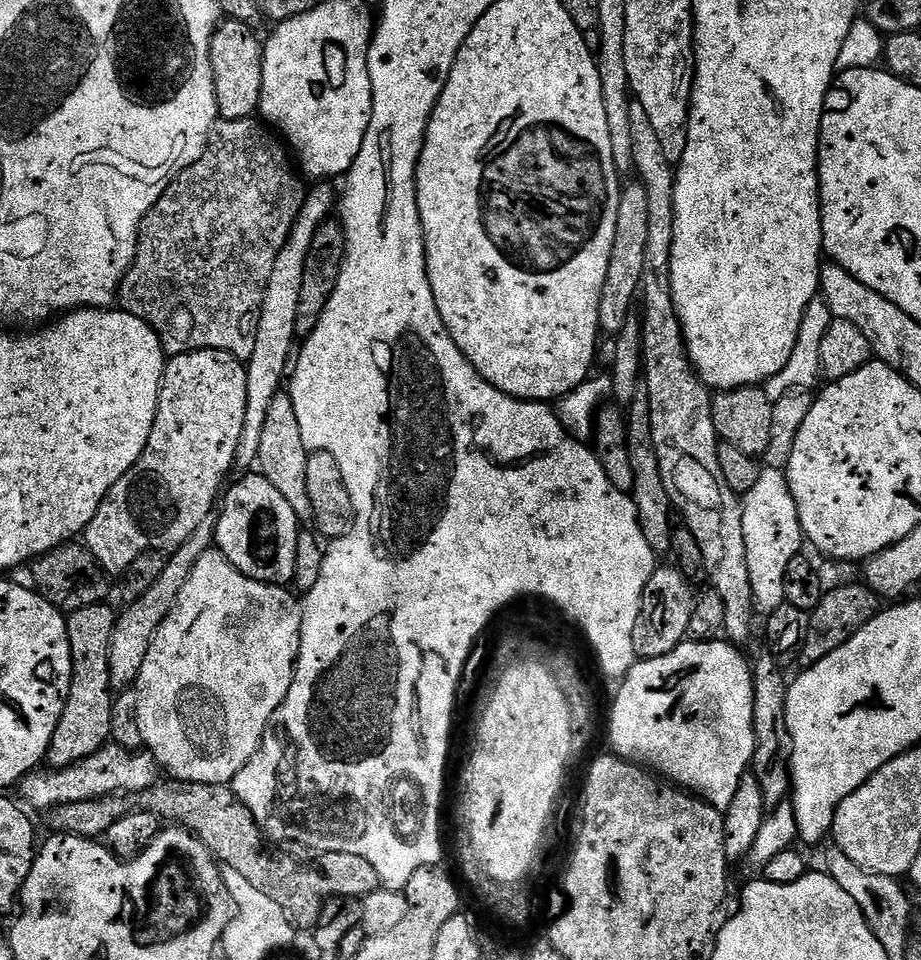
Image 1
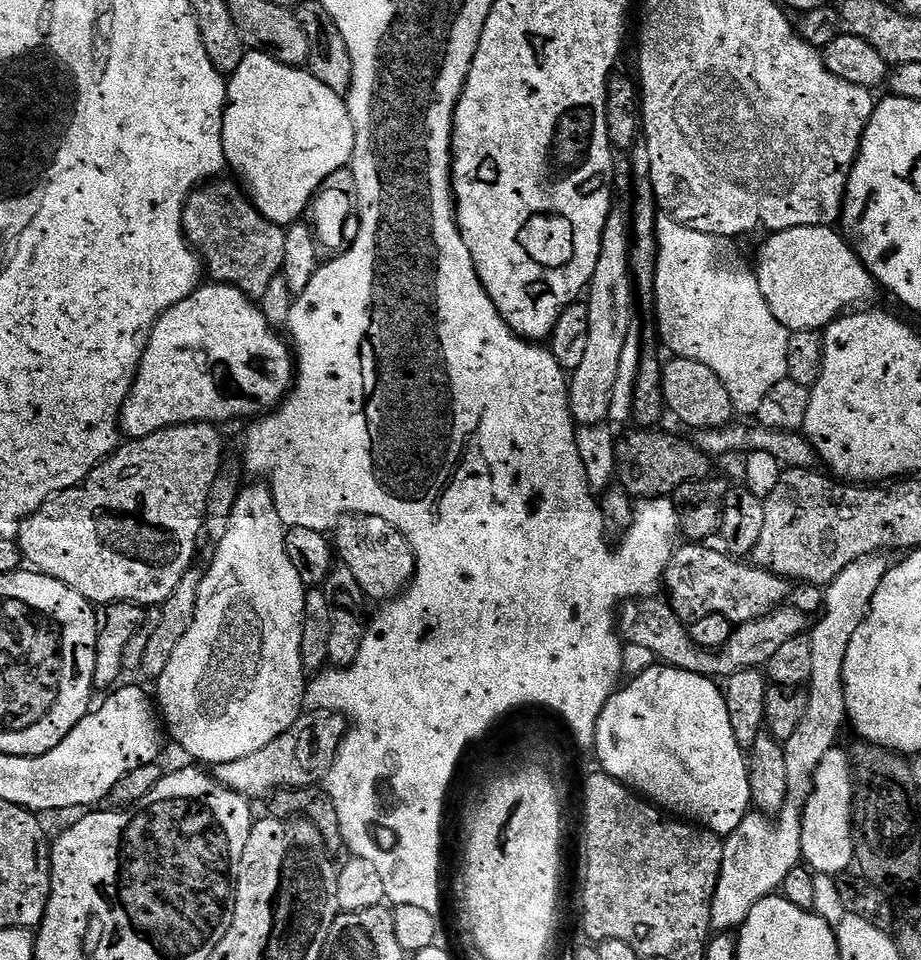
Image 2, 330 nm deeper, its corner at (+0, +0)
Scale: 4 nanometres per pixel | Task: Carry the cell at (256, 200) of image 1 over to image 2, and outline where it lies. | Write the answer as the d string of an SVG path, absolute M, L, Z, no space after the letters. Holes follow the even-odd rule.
M216 178L196 189L184 204L184 235L196 249L203 267L217 284L229 284L242 294L260 298L266 294L270 282L284 271L286 258L286 231L281 225L270 222L252 205L239 183Z

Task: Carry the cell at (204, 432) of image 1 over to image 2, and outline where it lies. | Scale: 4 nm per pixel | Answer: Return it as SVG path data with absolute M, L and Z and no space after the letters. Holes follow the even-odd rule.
M179 424L173 428L163 428L160 432L150 434L141 440L128 440L121 443L120 447L107 456L103 462L95 468L91 474L80 484L68 488L65 492L59 492L44 503L36 513L20 526L18 543L20 555L25 561L28 560L35 571L41 572L43 576L54 578L70 590L78 590L82 598L86 598L94 606L107 606L110 604L134 604L145 606L159 606L174 594L178 582L187 574L189 568L193 567L196 556L196 543L202 540L204 532L204 517L207 510L207 499L210 498L210 488L214 480L218 478L222 465L225 463L224 440L220 437L221 429L214 424Z

